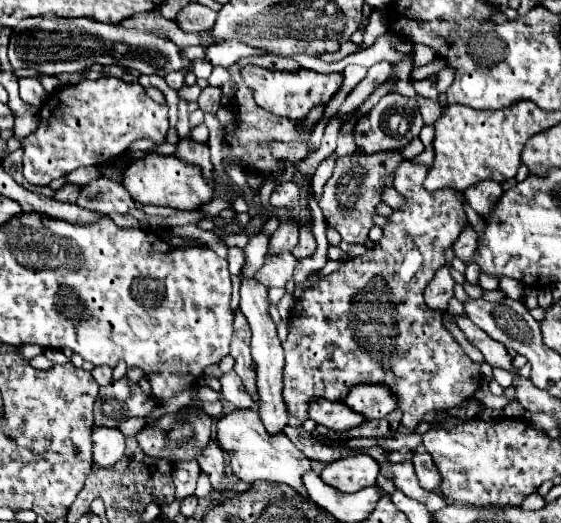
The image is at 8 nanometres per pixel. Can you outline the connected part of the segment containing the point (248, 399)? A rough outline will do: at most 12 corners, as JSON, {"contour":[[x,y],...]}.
{"contour":[[236,372],[220,378],[222,396],[236,408],[254,408]]}

